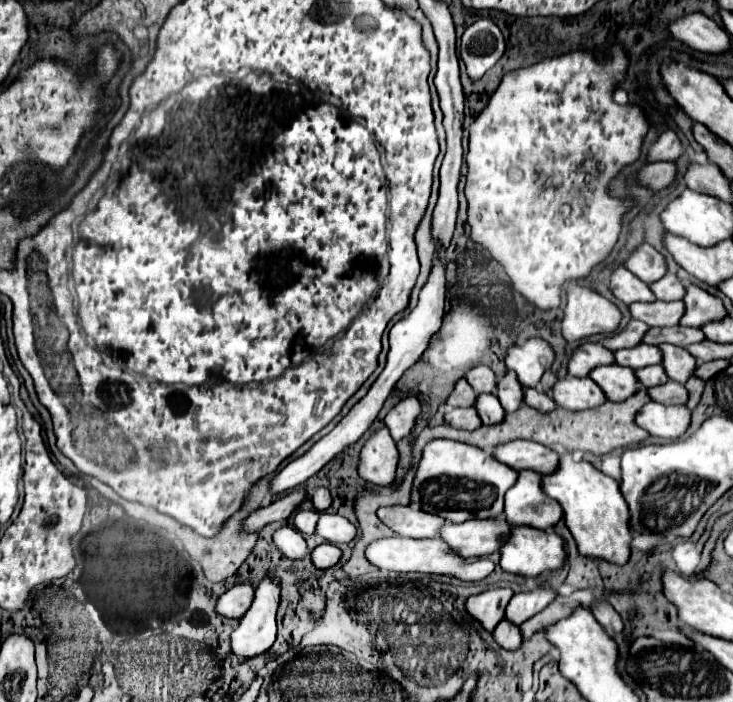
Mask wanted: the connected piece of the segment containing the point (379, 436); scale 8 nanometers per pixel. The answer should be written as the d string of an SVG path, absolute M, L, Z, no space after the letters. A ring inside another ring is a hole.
M387 428L375 430L369 440L363 444L359 454L359 476L371 484L387 486L393 482L397 468L397 448Z

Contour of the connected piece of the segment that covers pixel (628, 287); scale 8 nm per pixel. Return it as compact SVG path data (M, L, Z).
M613 266L609 288L615 294L615 298L619 298L625 304L633 304L633 302L653 302L655 300L655 296L649 290L649 286L645 282L641 282L635 274L631 274L623 266Z

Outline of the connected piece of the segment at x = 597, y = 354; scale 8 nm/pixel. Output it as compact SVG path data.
M587 342L573 350L567 370L571 376L587 376L591 368L601 364L613 364L613 362L615 362L613 352L607 352L607 348L603 348L597 342Z

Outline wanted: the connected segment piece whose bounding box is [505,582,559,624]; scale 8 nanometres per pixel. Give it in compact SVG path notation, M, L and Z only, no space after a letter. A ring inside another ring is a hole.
M541 582L541 586L531 592L515 594L511 598L511 602L507 604L505 618L515 620L515 624L523 624L531 616L539 614L545 606L549 606L557 596L559 596L559 592L555 592L547 582Z

